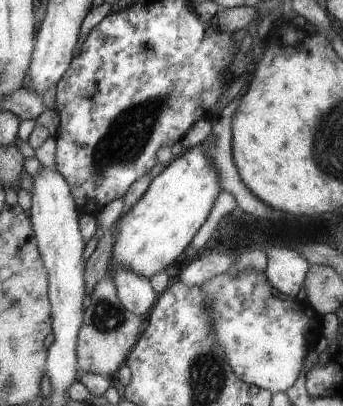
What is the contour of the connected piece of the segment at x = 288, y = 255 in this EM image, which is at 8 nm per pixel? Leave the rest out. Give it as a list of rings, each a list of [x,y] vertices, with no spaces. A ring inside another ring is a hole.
[[[271,246],[265,251],[268,257],[267,268],[264,271],[275,289],[295,299],[301,291],[305,275],[309,272],[309,263],[299,251],[291,248]]]

